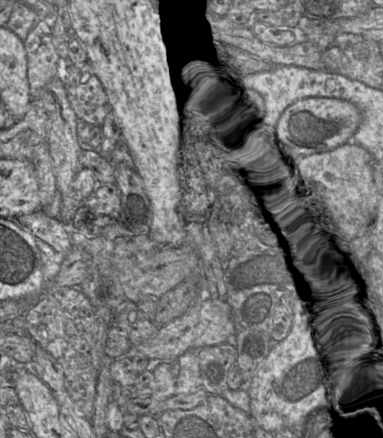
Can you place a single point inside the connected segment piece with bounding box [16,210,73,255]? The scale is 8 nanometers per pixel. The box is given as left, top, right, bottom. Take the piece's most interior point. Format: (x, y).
(51, 230)

